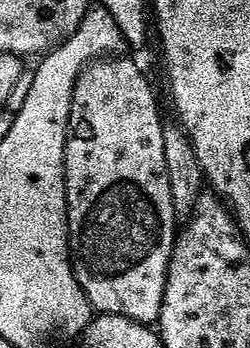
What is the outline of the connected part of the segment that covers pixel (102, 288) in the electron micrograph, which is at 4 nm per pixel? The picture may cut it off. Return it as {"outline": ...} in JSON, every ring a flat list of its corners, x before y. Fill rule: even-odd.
{"outline":[[103,56,83,66,72,88,70,115,66,128,66,147,64,148,64,172,66,173,66,223,70,229,70,253,74,275,90,301,91,307,99,314,119,314,133,321,154,324,158,321,162,303,163,286,166,283,166,266,170,263,170,247,176,237,176,213,172,192,169,190,168,168,165,167,164,142,167,135,162,133,162,118,158,115,158,98,146,79,146,74,130,58,122,56]]}

